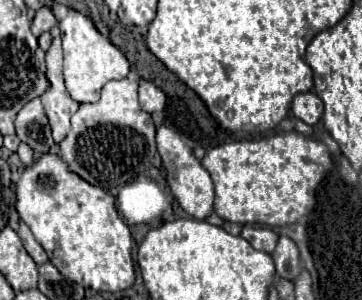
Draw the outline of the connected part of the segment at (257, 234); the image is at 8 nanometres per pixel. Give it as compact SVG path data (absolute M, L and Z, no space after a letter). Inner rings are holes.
M244 225L242 229L242 237L258 251L264 251L264 253L274 253L276 245L278 245L278 235L268 229L268 227L252 227L252 225Z

